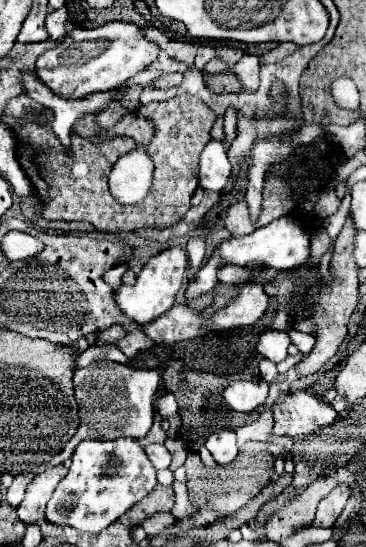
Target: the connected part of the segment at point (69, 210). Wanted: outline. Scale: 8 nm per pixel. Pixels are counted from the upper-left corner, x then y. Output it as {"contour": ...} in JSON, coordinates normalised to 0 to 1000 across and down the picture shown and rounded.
{"contour":[[[492,174],[481,181],[404,188],[377,199],[388,214],[404,214],[426,229],[426,247],[404,261],[399,280],[421,298],[421,327],[399,364],[372,375],[328,375],[295,349],[295,320],[311,298],[372,272],[372,261],[350,250],[322,250],[251,265],[197,243],[197,283],[169,276],[169,265],[131,229],[115,229],[115,210],[60,214],[49,232],[49,258],[71,265],[49,269],[49,294],[77,320],[77,331],[98,342],[120,375],[120,400],[131,404],[240,404],[279,426],[377,422],[377,419],[454,419],[481,411],[519,382],[519,364],[541,346],[541,287],[557,265],[574,258],[574,236],[590,221],[585,203],[530,174]]]}

